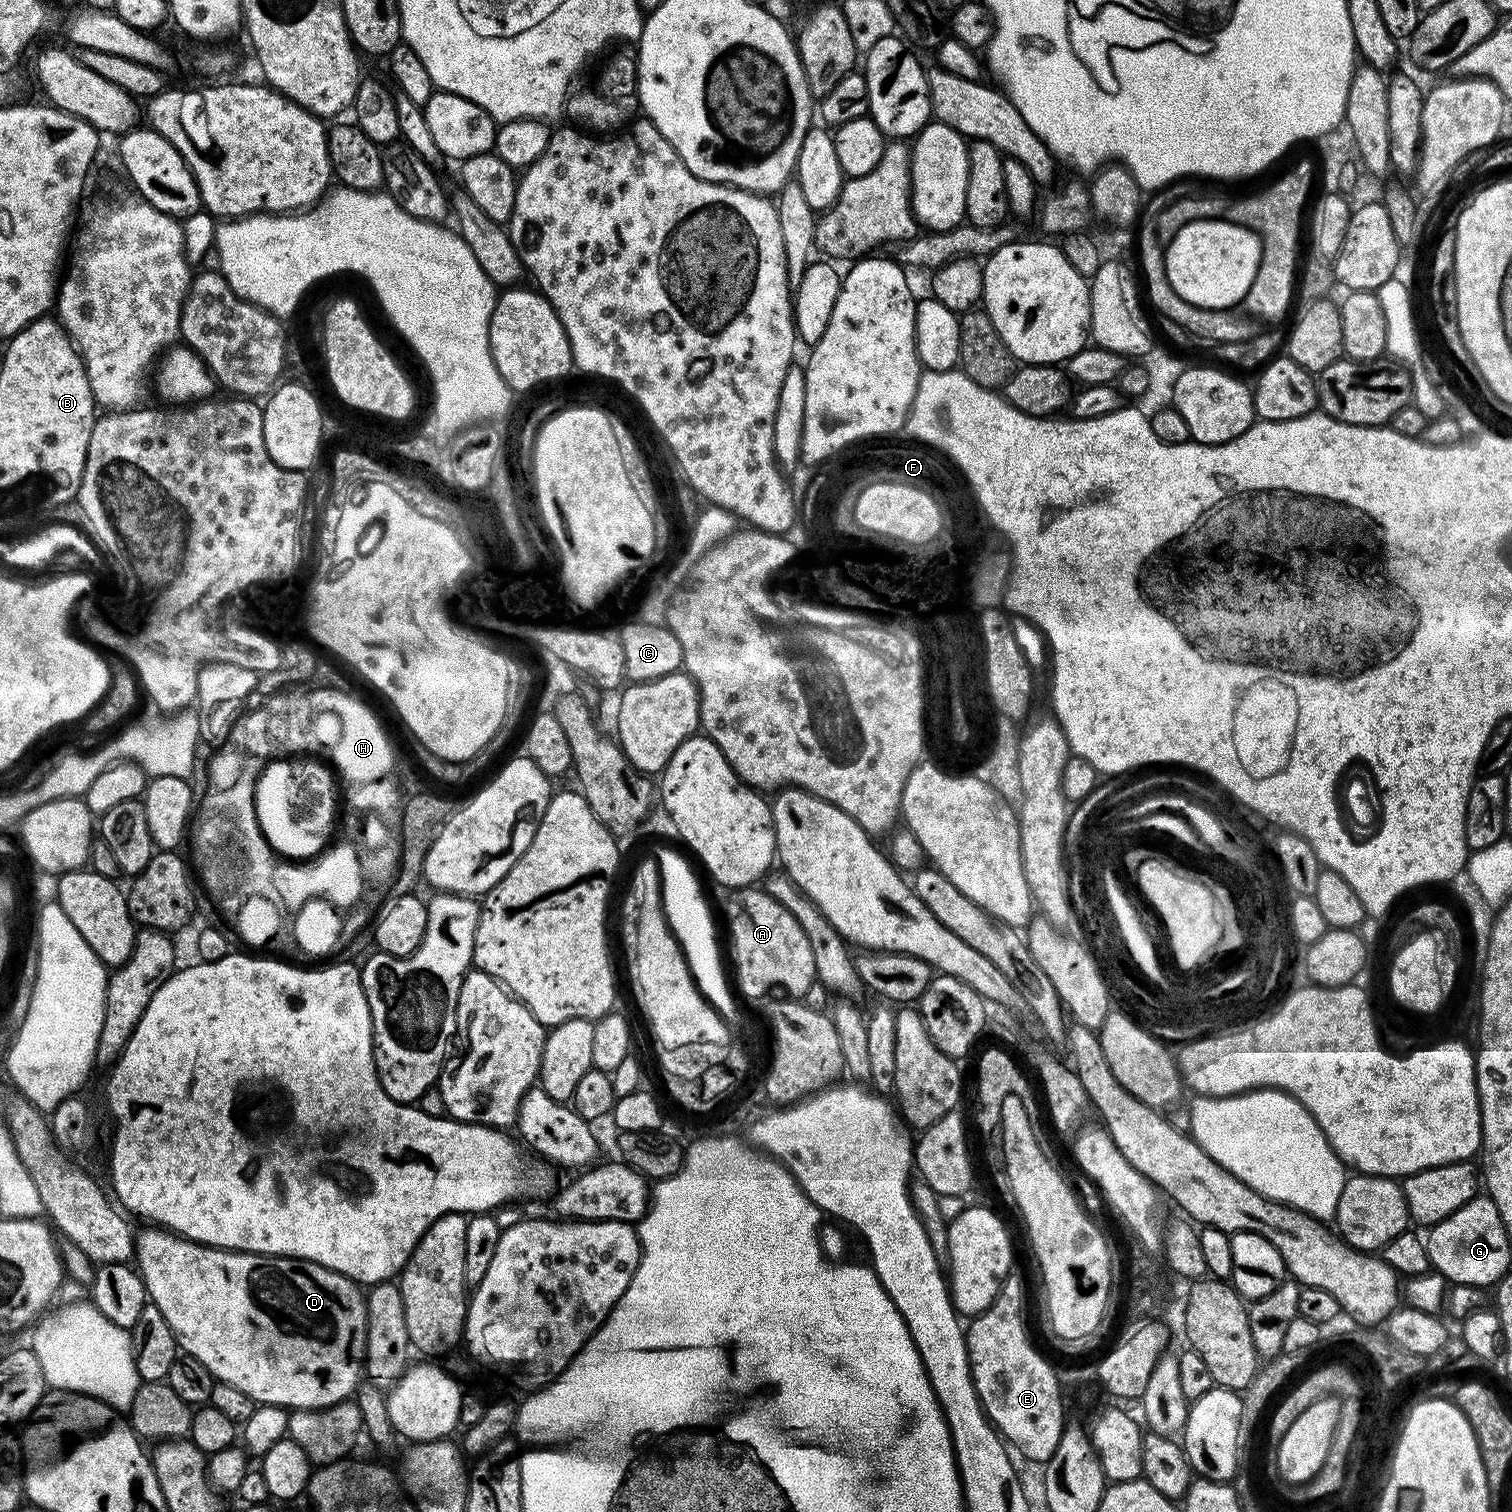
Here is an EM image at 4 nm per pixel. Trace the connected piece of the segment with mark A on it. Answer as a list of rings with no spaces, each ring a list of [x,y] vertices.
[[[740,890],[735,896],[736,901],[728,908],[728,936],[732,939],[732,960],[736,963],[734,984],[738,992],[740,987],[740,992],[744,996],[764,998],[771,993],[768,992],[771,988],[781,988],[784,991],[781,993],[789,997],[803,998],[810,989],[810,984],[817,979],[814,945],[808,940],[803,926],[764,890]]]

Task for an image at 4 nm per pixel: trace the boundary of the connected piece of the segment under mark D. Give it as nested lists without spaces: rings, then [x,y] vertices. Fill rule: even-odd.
[[[148,1226],[145,1232],[137,1231],[134,1236],[134,1267],[140,1273],[140,1280],[144,1284],[147,1299],[158,1310],[162,1310],[162,1318],[170,1326],[170,1330],[176,1336],[179,1351],[186,1356],[198,1358],[202,1366],[206,1366],[209,1374],[219,1383],[229,1384],[257,1405],[274,1404],[285,1410],[298,1408],[321,1407],[324,1395],[328,1388],[344,1388],[348,1384],[348,1371],[352,1364],[348,1361],[348,1347],[352,1344],[352,1335],[356,1327],[362,1324],[362,1292],[348,1277],[338,1274],[321,1264],[311,1264],[308,1260],[293,1260],[290,1256],[264,1256],[260,1252],[233,1252],[226,1248],[212,1248],[209,1244],[199,1244],[197,1240],[187,1240],[184,1236],[178,1236],[171,1230],[165,1230],[160,1226]]]

